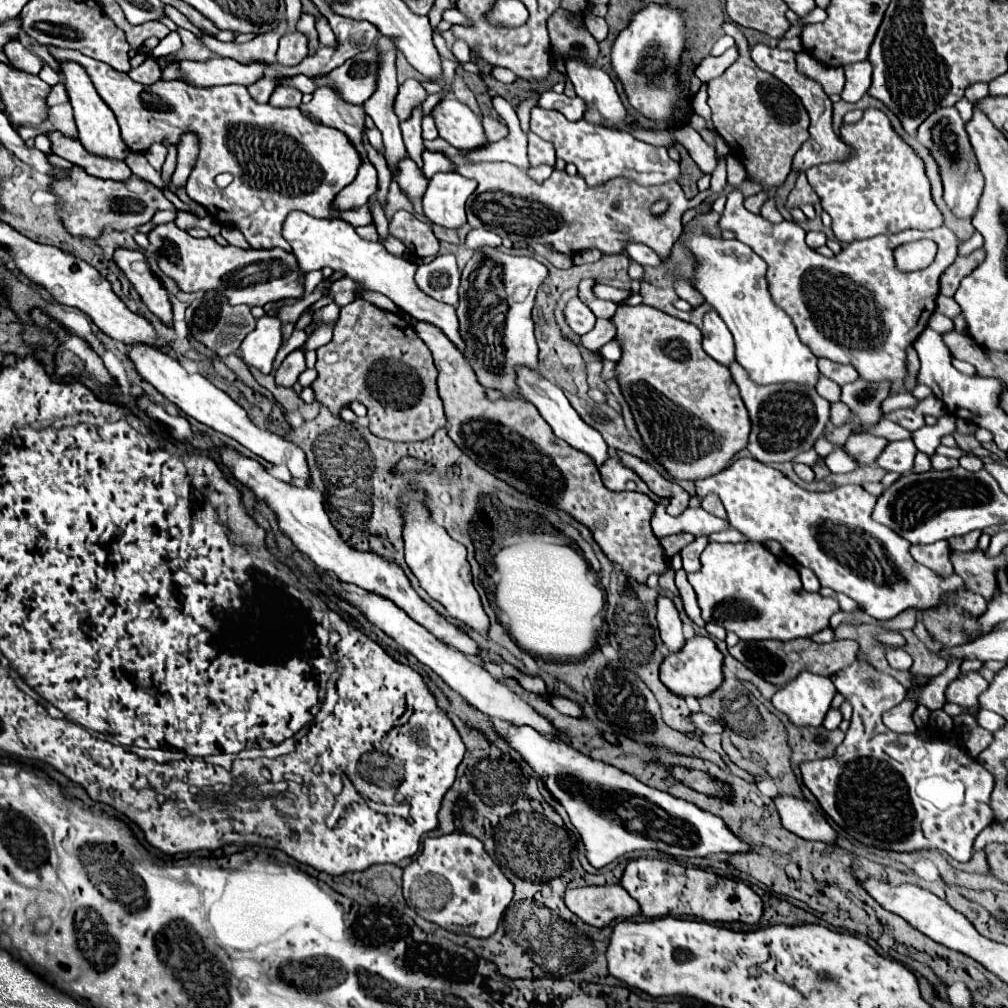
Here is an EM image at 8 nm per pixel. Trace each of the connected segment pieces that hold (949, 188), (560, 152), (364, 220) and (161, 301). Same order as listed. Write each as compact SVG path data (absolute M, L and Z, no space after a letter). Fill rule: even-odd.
M944 107L936 109L920 127L918 127L918 141L922 145L928 145L932 149L932 155L936 157L940 165L940 175L944 183L944 201L952 209L952 213L958 213L958 217L972 217L978 209L980 193L984 189L984 179L980 177L980 171L976 169L976 157L972 157L972 147L968 141L968 133L964 129L964 123L956 111L956 107Z
M534 107L530 115L530 131L550 141L556 147L556 155L566 163L578 167L578 175L588 185L604 185L612 177L630 177L640 185L660 185L664 181L676 181L680 177L680 165L668 157L666 147L654 147L634 139L628 133L596 127L588 121L568 121L556 111Z
M48 47L48 51L54 57L60 57L62 61L76 61L86 69L98 95L116 115L122 131L120 133L122 141L132 153L146 153L152 143L178 145L184 133L188 131L196 133L200 143L200 153L186 183L188 197L200 203L208 211L208 215L220 225L238 229L246 237L252 249L278 247L290 253L290 245L282 237L282 225L290 211L306 211L318 219L340 218L349 222L354 228L373 223L368 204L348 211L334 212L330 209L334 197L354 181L362 159L360 155L356 155L356 149L352 149L344 133L332 127L324 127L318 121L312 121L310 117L302 115L300 109L290 109L290 107L278 109L272 107L270 103L264 105L256 103L244 85L220 85L208 89L192 87L182 81L158 81L156 85L140 85L132 81L126 73L116 73L112 67L104 65L102 61L84 57L80 51L52 49L52 47ZM218 173L230 173L234 181L228 187L220 189L214 183L214 177Z
M118 247L114 251L114 261L124 271L124 275L130 279L134 289L140 293L146 307L156 317L160 317L162 323L172 323L172 307L168 301L168 293L158 281L158 277L152 273L144 253Z

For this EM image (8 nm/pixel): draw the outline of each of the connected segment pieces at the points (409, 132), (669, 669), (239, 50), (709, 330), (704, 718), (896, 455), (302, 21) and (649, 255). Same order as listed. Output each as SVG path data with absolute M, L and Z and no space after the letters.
M418 109L416 113L412 113L412 117L408 121L402 121L400 123L400 129L402 129L402 139L404 139L404 145L406 145L408 157L422 169L424 145L422 145L420 121L422 121L422 109Z
M694 635L692 639L686 639L682 649L678 653L668 653L660 665L660 681L676 695L696 695L704 697L712 693L722 681L722 653L716 649L710 637Z
M286 20L282 21L278 27L268 33L259 34L256 39L248 43L220 43L214 37L204 35L202 43L212 49L220 57L234 57L238 63L248 63L248 61L260 61L260 63L276 63L276 49L278 49L278 39L282 37L287 29Z
M716 309L706 311L702 337L704 337L704 351L712 355L718 363L730 365L732 361L736 361L734 349L732 349L732 335L728 333L728 327L724 325L724 321L720 321L720 315L716 313Z
M694 713L690 715L690 721L696 725L698 731L702 733L724 733L724 725L714 721L712 717L708 717L706 713Z
M910 439L908 441L892 441L878 455L876 465L886 471L896 471L900 475L908 475L912 471L916 453L918 453L918 449L914 447L914 443Z
M302 13L298 23L296 23L296 29L310 39L310 53L316 51L316 47L318 47L318 33L316 33L316 27L314 27L314 17L306 17Z
M630 243L626 245L626 253L640 265L654 265L654 267L660 265L660 257L656 257L656 253L652 253L652 249L648 249L646 245Z

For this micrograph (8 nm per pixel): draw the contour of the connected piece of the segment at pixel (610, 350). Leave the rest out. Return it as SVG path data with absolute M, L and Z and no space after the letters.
M616 339L611 340L600 348L602 359L617 362L622 356L622 349Z

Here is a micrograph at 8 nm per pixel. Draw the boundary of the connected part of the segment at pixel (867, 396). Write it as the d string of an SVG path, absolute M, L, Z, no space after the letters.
M856 379L852 383L842 385L840 401L850 409L850 419L840 427L828 427L824 437L832 441L836 447L844 447L846 439L854 433L860 433L882 419L882 403L890 395L888 381L866 381Z

